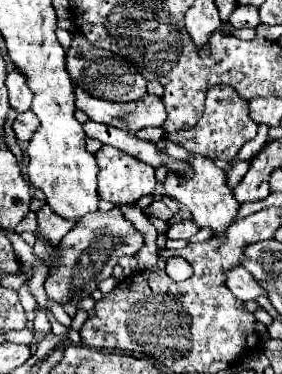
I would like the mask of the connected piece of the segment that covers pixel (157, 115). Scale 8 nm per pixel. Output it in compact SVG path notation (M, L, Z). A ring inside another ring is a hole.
M81 88L75 90L77 100L75 106L89 116L93 122L111 124L117 128L125 128L129 132L137 132L147 126L163 126L167 112L159 96L147 94L145 98L139 98L137 102L125 102L125 104L111 104L97 100L89 94L85 94Z

